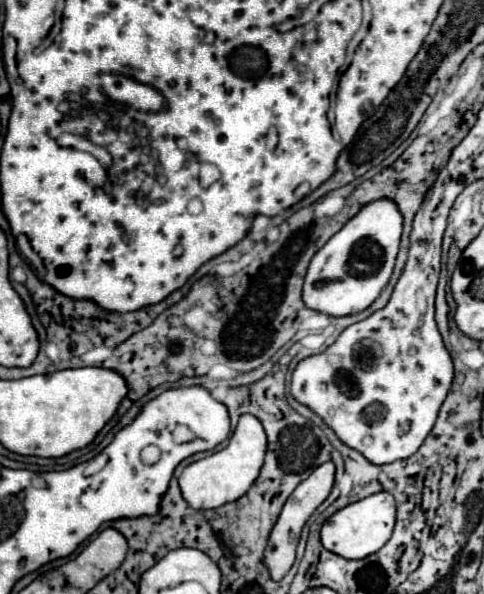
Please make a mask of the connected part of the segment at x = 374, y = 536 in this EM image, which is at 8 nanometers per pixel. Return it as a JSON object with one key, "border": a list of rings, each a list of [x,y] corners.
{"border":[[[381,491],[361,501],[355,501],[339,509],[335,515],[331,515],[329,521],[325,521],[321,527],[321,541],[325,549],[345,559],[365,559],[375,551],[379,551],[389,541],[393,525],[395,525],[395,499],[391,493]]]}

